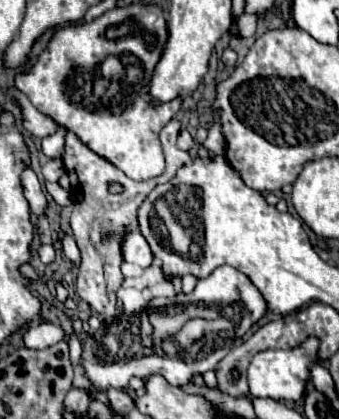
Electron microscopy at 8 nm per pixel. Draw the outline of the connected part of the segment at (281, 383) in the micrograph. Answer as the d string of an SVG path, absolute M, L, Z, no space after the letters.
M307 339L303 343L303 349L267 349L257 353L247 369L249 375L249 390L255 397L271 397L277 401L297 401L303 397L307 381L309 381L309 369L313 363L319 363L315 357L317 353L317 339Z

